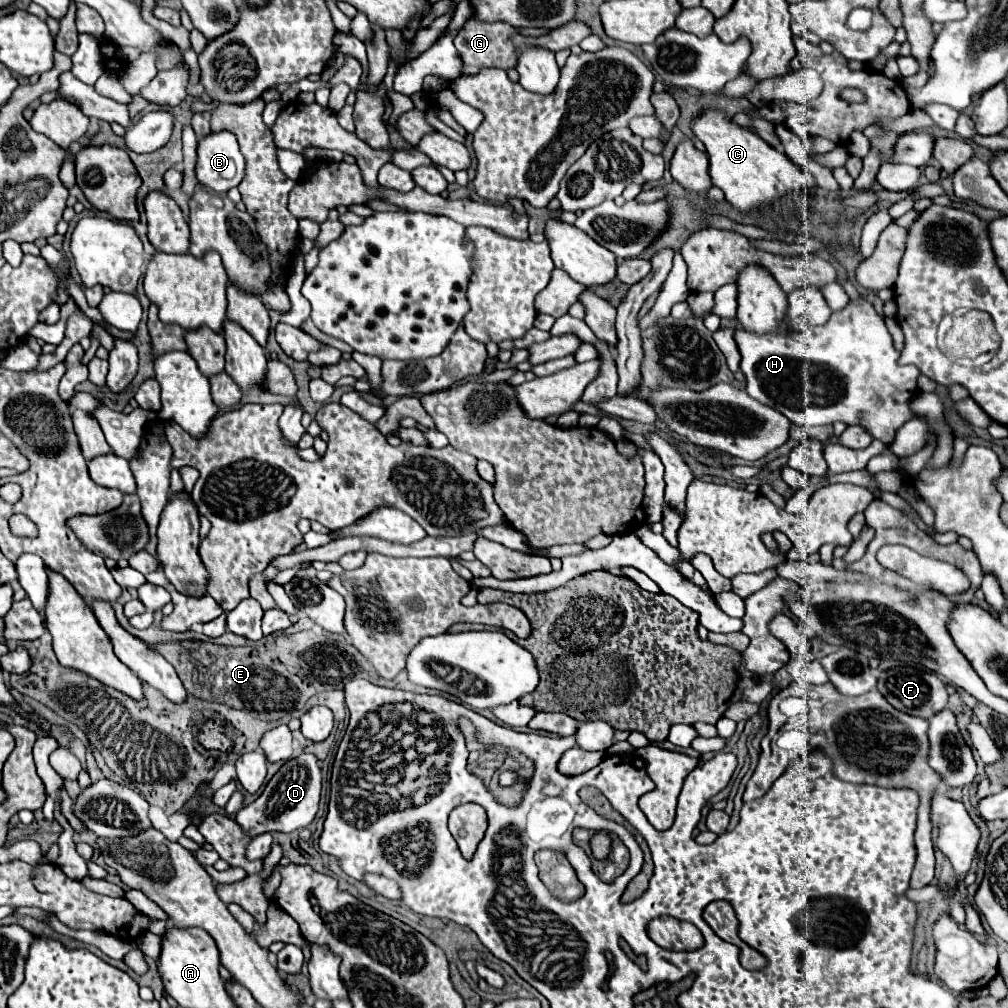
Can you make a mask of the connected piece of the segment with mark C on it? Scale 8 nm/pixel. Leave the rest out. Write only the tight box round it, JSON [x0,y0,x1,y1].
[692,109,812,211]

